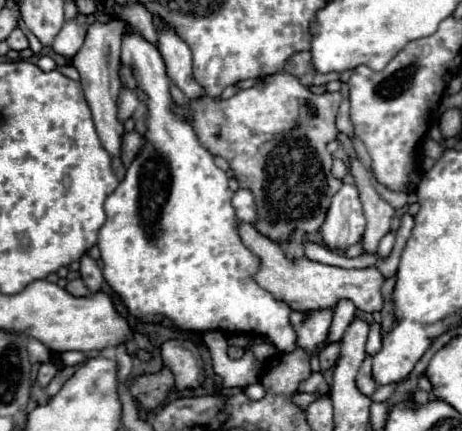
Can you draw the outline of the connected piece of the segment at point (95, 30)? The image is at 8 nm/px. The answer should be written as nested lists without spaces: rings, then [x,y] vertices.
[[[119,16],[109,18],[107,22],[99,22],[99,20],[93,22],[87,30],[83,48],[71,60],[71,64],[81,74],[81,86],[85,92],[85,100],[91,108],[99,140],[103,148],[109,152],[109,156],[121,156],[121,142],[125,134],[123,124],[117,120],[117,96],[121,92],[121,80],[117,74],[117,66],[119,66],[119,48],[121,48],[121,36],[123,36],[125,24],[127,22]]]

